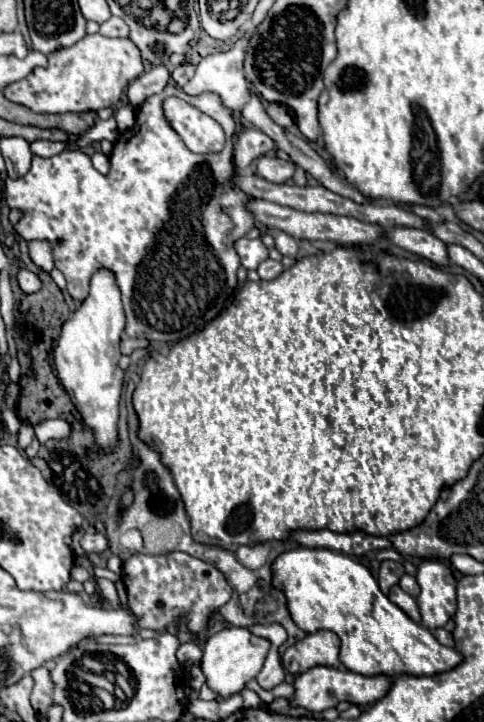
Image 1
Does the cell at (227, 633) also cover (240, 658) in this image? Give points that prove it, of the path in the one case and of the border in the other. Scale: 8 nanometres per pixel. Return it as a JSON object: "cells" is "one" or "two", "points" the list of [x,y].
{"cells":"one","points":[[243,650]]}

